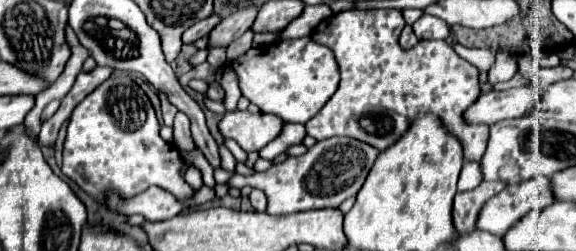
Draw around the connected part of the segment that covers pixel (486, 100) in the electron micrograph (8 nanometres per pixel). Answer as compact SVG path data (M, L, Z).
M538 84L510 88L504 92L488 92L480 94L478 102L470 106L470 110L464 114L464 118L470 124L488 124L506 120L506 118L518 118L524 116L526 110L536 104L542 98L544 90Z

